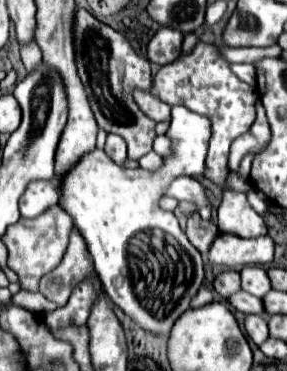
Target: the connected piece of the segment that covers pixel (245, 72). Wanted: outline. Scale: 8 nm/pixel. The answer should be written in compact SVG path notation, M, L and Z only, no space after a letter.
M231 65L231 71L245 83L251 85L251 81L255 81L255 69L253 65Z

